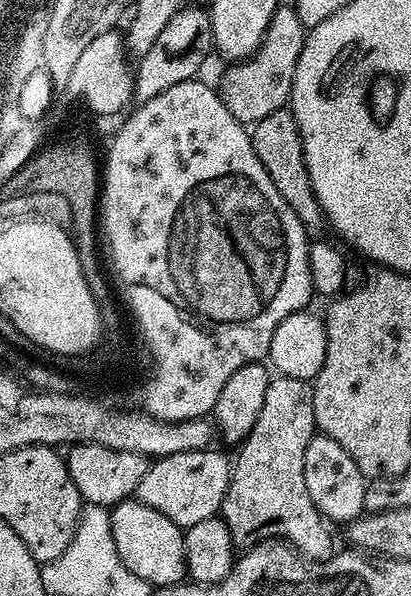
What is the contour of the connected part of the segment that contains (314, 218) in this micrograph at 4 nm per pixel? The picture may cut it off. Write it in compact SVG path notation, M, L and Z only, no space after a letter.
M289 108L277 109L272 111L272 115L264 115L264 119L255 121L250 133L250 142L256 151L256 159L260 159L264 171L268 171L268 179L272 179L276 191L284 195L284 203L288 203L288 207L296 211L300 223L310 231L314 231L318 224L321 226L324 221L322 208L308 179L300 131Z

